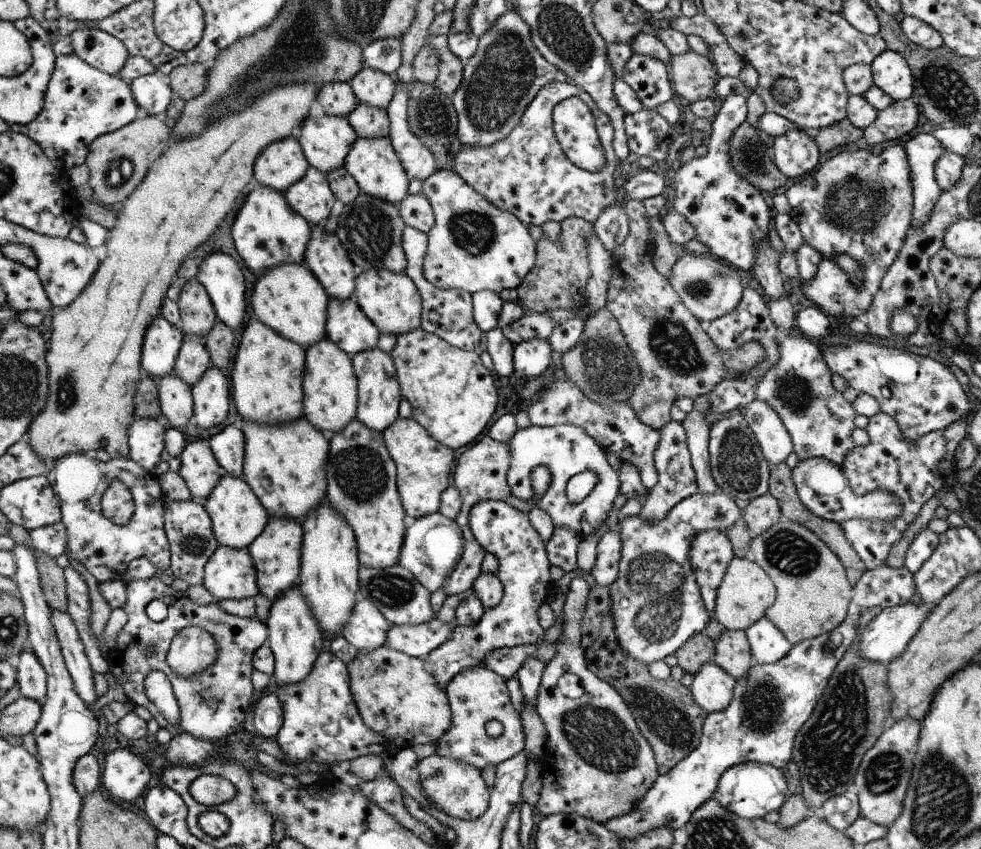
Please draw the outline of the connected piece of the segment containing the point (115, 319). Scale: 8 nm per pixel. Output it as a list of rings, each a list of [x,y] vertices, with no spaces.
[[[294,82],[294,84],[286,84],[286,86],[278,86],[266,94],[260,94],[254,98],[254,102],[250,102],[248,106],[244,106],[244,110],[240,110],[238,114],[232,114],[228,118],[216,120],[208,130],[204,130],[198,138],[190,138],[184,142],[178,142],[174,146],[170,146],[170,150],[162,156],[162,162],[158,166],[158,170],[150,172],[150,178],[146,178],[146,182],[142,181],[134,192],[132,198],[128,197],[125,200],[124,210],[120,212],[120,224],[118,218],[116,225],[110,230],[108,237],[107,254],[108,256],[101,261],[100,269],[96,276],[89,283],[89,286],[82,290],[77,301],[73,301],[65,309],[54,308],[52,310],[52,338],[50,338],[50,406],[46,406],[46,414],[41,414],[37,420],[33,422],[33,426],[29,430],[26,438],[29,440],[29,446],[32,450],[44,458],[44,460],[58,461],[58,458],[66,457],[68,454],[76,454],[77,452],[96,451],[103,449],[112,458],[116,456],[129,457],[129,430],[133,424],[133,419],[136,417],[136,394],[137,386],[141,382],[141,357],[144,353],[145,334],[152,322],[161,314],[161,307],[164,304],[165,296],[169,292],[170,282],[176,276],[180,264],[186,260],[186,256],[200,244],[206,242],[206,238],[222,224],[222,220],[228,216],[228,212],[232,210],[232,206],[236,204],[234,200],[240,196],[240,192],[244,190],[244,186],[252,180],[252,166],[254,160],[259,158],[261,154],[274,142],[280,142],[284,138],[296,136],[298,129],[309,118],[309,111],[312,101],[318,98],[318,93],[321,92],[321,85],[318,82]]]

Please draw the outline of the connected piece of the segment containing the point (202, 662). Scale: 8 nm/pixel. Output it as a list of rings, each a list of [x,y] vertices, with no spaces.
[[[190,626],[173,640],[167,653],[167,664],[184,681],[198,677],[218,658],[218,646],[210,632]]]

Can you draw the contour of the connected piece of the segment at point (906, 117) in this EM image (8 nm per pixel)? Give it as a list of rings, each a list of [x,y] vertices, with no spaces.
[[[911,98],[902,101],[893,101],[890,106],[878,111],[878,116],[876,116],[873,125],[863,131],[864,140],[869,145],[878,145],[883,142],[893,144],[895,142],[901,142],[906,134],[913,128],[916,128],[921,117],[920,109]]]

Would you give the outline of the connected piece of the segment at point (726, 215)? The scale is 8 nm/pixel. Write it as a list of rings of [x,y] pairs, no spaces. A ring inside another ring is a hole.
[[[732,94],[719,100],[705,157],[695,157],[674,167],[669,181],[674,188],[673,211],[682,214],[696,232],[695,240],[706,244],[715,258],[738,266],[752,274],[757,261],[758,246],[768,239],[768,227],[773,212],[761,192],[740,175],[734,174],[729,141],[734,130],[749,120],[745,95]]]

